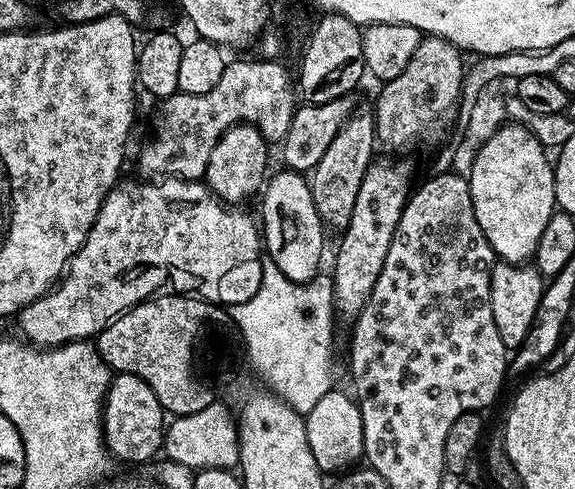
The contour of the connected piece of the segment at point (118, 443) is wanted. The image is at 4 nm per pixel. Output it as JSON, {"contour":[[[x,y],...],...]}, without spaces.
{"contour":[[[122,372],[113,375],[108,393],[104,395],[102,431],[111,455],[117,461],[142,464],[163,449],[166,413],[158,398],[154,398],[154,390],[150,390],[142,378]]]}

